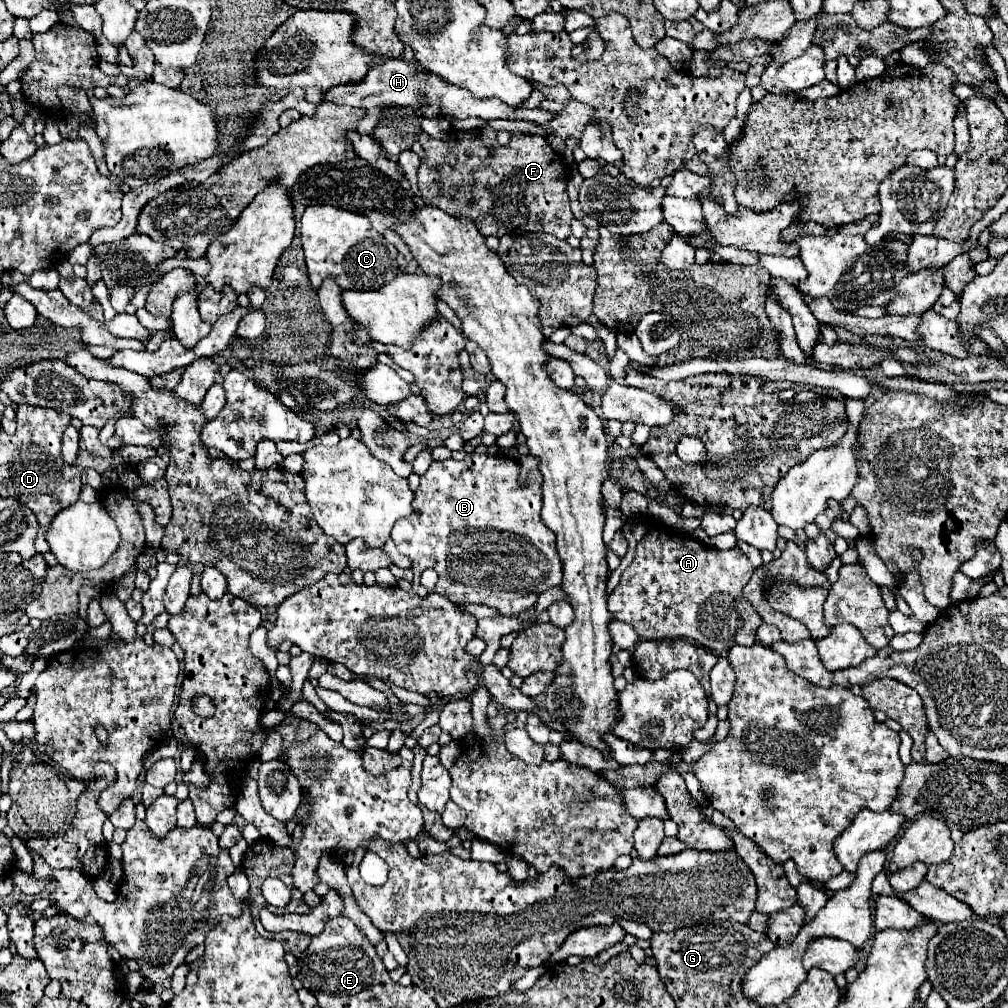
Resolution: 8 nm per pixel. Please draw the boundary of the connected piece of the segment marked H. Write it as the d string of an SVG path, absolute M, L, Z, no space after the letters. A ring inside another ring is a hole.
M402 58L386 60L384 64L378 66L378 72L374 72L374 68L370 68L366 78L360 84L334 86L334 88L326 90L326 94L322 94L322 96L326 102L366 110L366 118L362 118L362 122L358 122L358 134L370 134L372 128L378 124L382 110L390 104L406 106L412 110L422 110L422 106L416 104L422 96L426 96L428 102L438 102L442 108L442 116L454 116L454 118L472 118L474 116L474 118L482 118L482 120L528 120L528 122L536 122L536 124L544 124L550 118L556 118L554 112L546 112L542 108L536 108L536 110L516 108L514 110L512 106L506 106L498 98L484 98L484 100L474 98L470 92L466 92L458 86L450 86L448 82L440 80L438 76L434 76L430 72L418 72L418 66L414 62L404 62Z

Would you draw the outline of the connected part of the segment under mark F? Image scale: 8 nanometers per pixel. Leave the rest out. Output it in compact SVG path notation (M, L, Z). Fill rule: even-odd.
M480 126L476 130L450 130L444 138L432 138L428 134L420 134L420 144L426 152L426 160L418 168L418 190L420 198L430 206L440 206L452 216L470 218L476 228L484 236L502 238L506 234L518 232L548 232L560 240L570 236L570 200L566 194L568 168L560 154L556 154L546 138L536 134L512 132L508 146L498 144L496 130L490 126ZM442 154L454 154L458 158L458 166L452 168L442 160Z

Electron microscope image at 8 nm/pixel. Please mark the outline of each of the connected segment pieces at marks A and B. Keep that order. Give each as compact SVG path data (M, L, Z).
M650 526L648 534L636 546L632 564L622 572L618 588L608 598L608 608L614 620L630 624L642 640L686 638L722 656L734 646L734 642L740 646L754 646L756 642L756 628L762 624L762 620L754 612L752 604L742 596L742 588L746 582L750 582L754 570L756 568L740 548L716 550L684 532L668 532Z
M468 454L464 460L432 462L428 472L420 476L420 486L414 492L414 510L410 518L400 518L392 528L396 548L412 560L412 590L418 596L430 594L420 584L424 568L438 572L438 584L432 592L446 596L452 602L472 602L494 608L502 616L516 618L520 612L532 608L540 596L550 588L562 584L562 562L556 552L556 538L540 520L542 508L542 474L528 472L526 484L518 482L520 464L506 454Z

